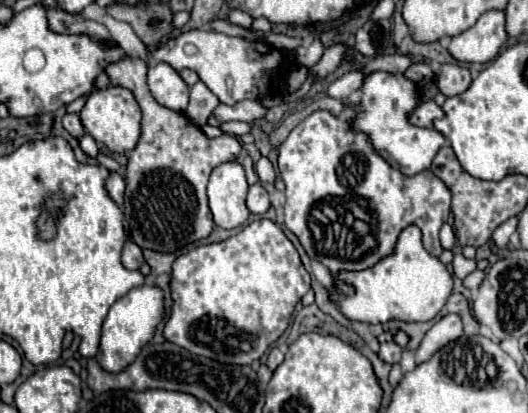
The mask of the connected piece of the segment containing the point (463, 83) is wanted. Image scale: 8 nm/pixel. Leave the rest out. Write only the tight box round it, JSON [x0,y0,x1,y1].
[436,64,472,96]

